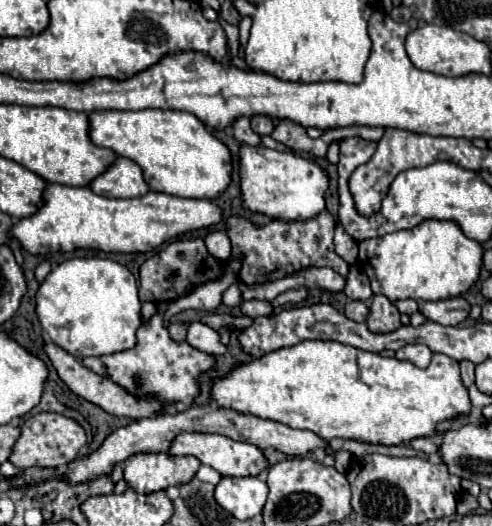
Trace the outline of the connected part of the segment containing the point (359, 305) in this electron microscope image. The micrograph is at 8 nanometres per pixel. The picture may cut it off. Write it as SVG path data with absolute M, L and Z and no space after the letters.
M348 301L344 307L344 315L352 321L366 321L368 305L364 301Z

